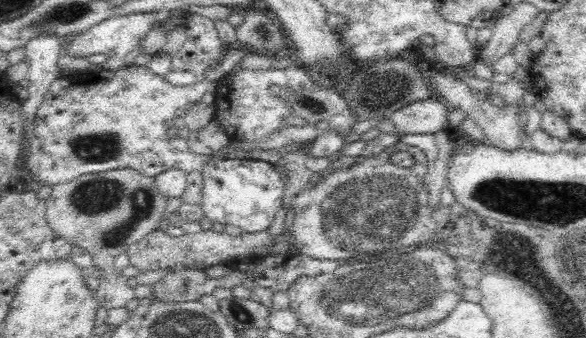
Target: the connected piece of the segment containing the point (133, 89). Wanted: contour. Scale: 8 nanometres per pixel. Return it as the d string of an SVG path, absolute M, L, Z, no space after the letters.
M134 64L126 65L125 67L119 68L115 71L105 71L101 67L99 70L94 70L93 72L89 73L79 72L69 74L68 76L59 76L56 78L56 80L50 82L48 90L46 90L46 94L44 94L42 98L42 104L39 104L39 106L36 108L36 117L33 121L32 132L29 135L28 150L30 151L30 155L28 158L26 158L25 166L38 180L38 182L40 182L40 184L55 185L65 183L66 181L70 182L71 180L74 180L75 178L85 174L106 172L109 170L114 170L114 168L133 168L134 170L142 173L144 176L155 177L169 168L179 168L186 173L201 171L208 163L211 163L216 159L256 159L272 164L277 163L283 157L283 154L280 153L279 149L276 148L252 148L252 150L240 150L239 148L235 148L233 141L229 141L225 147L213 152L212 154L197 154L190 151L188 142L185 138L181 138L180 136L169 136L167 134L167 131L164 128L164 121L173 120L178 114L183 113L184 110L192 103L200 101L206 92L214 93L214 90L216 90L216 84L218 84L218 81L204 79L200 82L191 84L190 86L178 87L166 82L162 76L154 74L154 72L152 72L147 65L140 66Z

